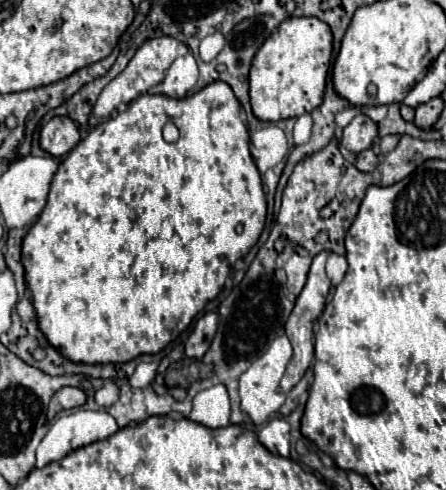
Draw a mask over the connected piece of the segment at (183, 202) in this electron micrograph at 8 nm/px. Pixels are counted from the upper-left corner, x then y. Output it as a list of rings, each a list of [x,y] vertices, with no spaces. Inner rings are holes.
[[[215,81],[193,93],[185,99],[171,99],[165,95],[141,95],[133,103],[129,103],[125,113],[117,113],[109,117],[105,123],[93,127],[89,135],[71,149],[51,181],[47,205],[37,217],[35,225],[23,237],[21,263],[25,269],[25,281],[31,289],[31,301],[37,315],[39,329],[47,335],[47,343],[55,347],[65,359],[73,363],[129,363],[139,355],[155,355],[163,351],[181,331],[189,327],[189,323],[205,309],[205,305],[217,297],[225,279],[229,277],[235,261],[243,257],[259,239],[267,215],[267,201],[261,189],[261,177],[249,153],[249,133],[241,119],[241,107],[231,87],[223,81]],[[165,123],[173,123],[179,129],[179,139],[175,143],[167,143],[163,139]]]

